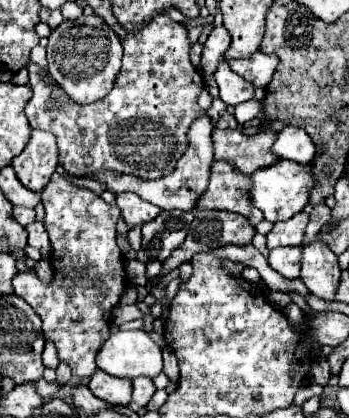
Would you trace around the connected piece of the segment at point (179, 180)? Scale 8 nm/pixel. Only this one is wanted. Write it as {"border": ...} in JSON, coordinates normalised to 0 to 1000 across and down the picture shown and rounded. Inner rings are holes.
{"border":[[[573,280],[562,294],[550,294],[550,309],[539,313],[539,361],[527,376],[516,376],[504,404],[493,419],[447,433],[401,433],[395,423],[367,423],[367,419],[338,419],[338,414],[287,414],[281,433],[309,447],[321,462],[350,462],[350,457],[378,457],[418,481],[453,490],[470,505],[516,500],[516,505],[550,505],[567,486],[567,476],[590,462],[596,428],[602,428],[602,400],[613,390],[613,356],[607,356],[607,294],[602,280]]]}

